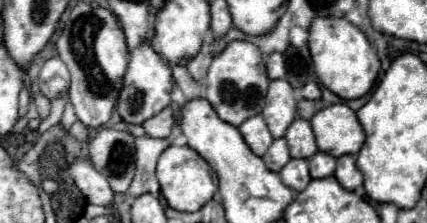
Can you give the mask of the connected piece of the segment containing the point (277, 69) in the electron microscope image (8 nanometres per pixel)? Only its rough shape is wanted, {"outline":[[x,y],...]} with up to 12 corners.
{"outline":[[270,53],[266,69],[270,79],[286,75],[282,53]]}

